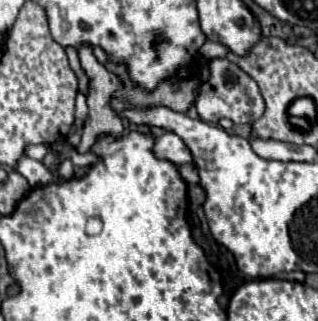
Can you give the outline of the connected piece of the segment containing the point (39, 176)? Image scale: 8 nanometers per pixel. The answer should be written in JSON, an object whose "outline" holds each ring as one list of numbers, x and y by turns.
{"outline":[[22,157,22,161,18,161,16,165,16,171,30,181,30,187,40,187,54,179,48,167,44,167,40,161,30,159,30,157]]}

